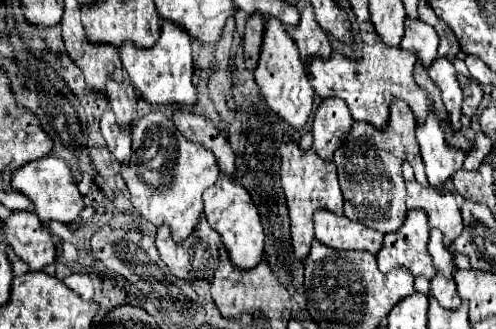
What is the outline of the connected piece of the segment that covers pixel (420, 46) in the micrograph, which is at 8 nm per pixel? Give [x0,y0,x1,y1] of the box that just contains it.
[401,20,439,68]

